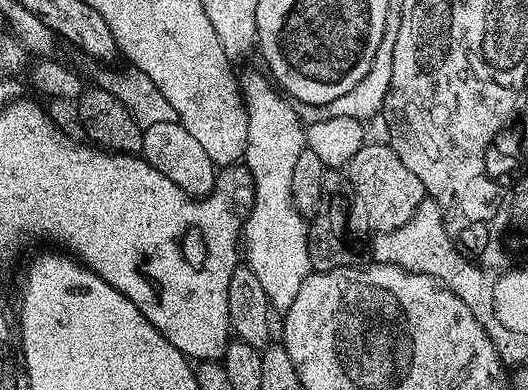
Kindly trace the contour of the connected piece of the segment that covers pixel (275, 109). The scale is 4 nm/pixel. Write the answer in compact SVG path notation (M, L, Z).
M248 70L239 75L238 81L244 104L248 107L248 146L242 162L252 175L252 187L256 189L242 227L242 258L265 288L269 307L283 312L290 308L302 280L306 280L312 270L308 255L309 223L305 215L297 212L290 196L294 163L306 148L305 127L297 109L292 108L285 95L274 88L267 73Z

